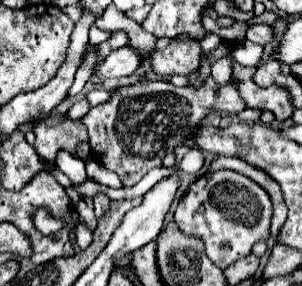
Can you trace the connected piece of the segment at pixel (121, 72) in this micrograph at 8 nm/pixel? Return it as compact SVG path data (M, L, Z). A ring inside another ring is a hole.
M123 46L105 58L105 62L97 68L97 76L99 80L123 78L133 74L139 66L141 66L141 56L131 46Z

